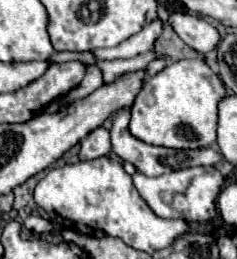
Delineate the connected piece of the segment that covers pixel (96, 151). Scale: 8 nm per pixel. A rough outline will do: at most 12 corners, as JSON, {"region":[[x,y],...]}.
{"region":[[98,127],[80,141],[80,161],[110,153],[108,129]]}

